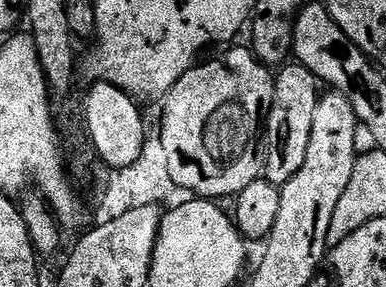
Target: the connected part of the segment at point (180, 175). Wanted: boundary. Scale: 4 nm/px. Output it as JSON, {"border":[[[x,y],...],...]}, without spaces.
{"border":[[[252,48],[233,49],[230,53],[222,55],[218,61],[209,61],[206,65],[202,63],[194,64],[193,68],[188,69],[171,87],[163,98],[165,106],[161,109],[161,149],[165,152],[165,169],[169,172],[169,177],[181,189],[190,189],[190,194],[196,195],[201,199],[221,199],[217,197],[236,198],[238,193],[243,191],[251,183],[255,183],[263,173],[263,142],[267,137],[267,118],[270,109],[273,108],[273,86],[275,84],[274,74],[270,66],[261,64],[253,54]]]}

